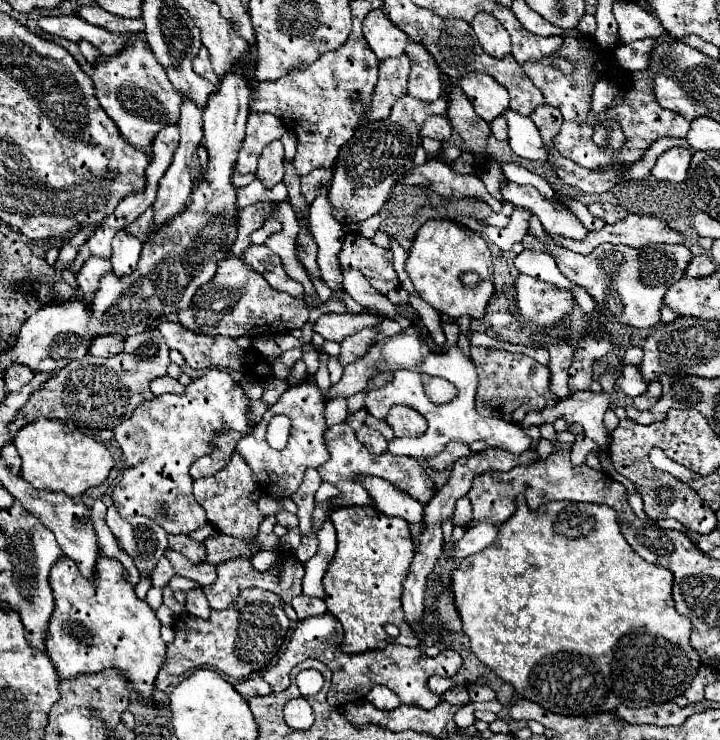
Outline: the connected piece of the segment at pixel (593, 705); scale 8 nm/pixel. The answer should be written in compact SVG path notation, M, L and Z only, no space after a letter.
M517 499L515 513L505 523L499 525L497 543L491 543L483 551L463 559L461 565L453 571L453 583L451 583L457 611L463 619L463 629L471 639L471 651L477 655L477 659L485 663L495 675L509 681L521 697L557 715L571 715L571 717L579 717L579 715L591 717L599 713L613 713L619 705L641 709L655 703L673 701L675 697L685 693L685 689L691 685L693 677L697 675L701 659L689 641L689 633L691 633L689 617L679 615L675 611L671 587L673 587L673 573L659 565L651 565L629 547L629 543L621 535L617 513L611 507L575 503L575 501L553 501L547 505L541 505L539 511L531 511L527 503L523 503L521 499Z

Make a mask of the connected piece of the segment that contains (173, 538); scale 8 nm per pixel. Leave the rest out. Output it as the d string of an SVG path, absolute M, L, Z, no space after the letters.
M169 535L167 539L169 539L169 547L175 549L177 553L185 555L193 565L205 563L207 549L205 549L205 543L203 541L191 539L189 535Z

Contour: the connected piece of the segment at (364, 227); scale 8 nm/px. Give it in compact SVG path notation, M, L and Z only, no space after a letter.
M373 215L373 217L369 217L365 223L361 223L361 233L367 235L367 239L371 239L373 233L381 227L381 223L383 223L381 215Z

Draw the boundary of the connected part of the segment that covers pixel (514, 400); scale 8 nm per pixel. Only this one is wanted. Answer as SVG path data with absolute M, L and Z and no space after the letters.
M471 347L471 361L477 367L479 387L475 409L483 417L499 417L509 423L519 423L529 407L547 407L555 399L549 395L549 369L523 353L509 353L487 347Z

